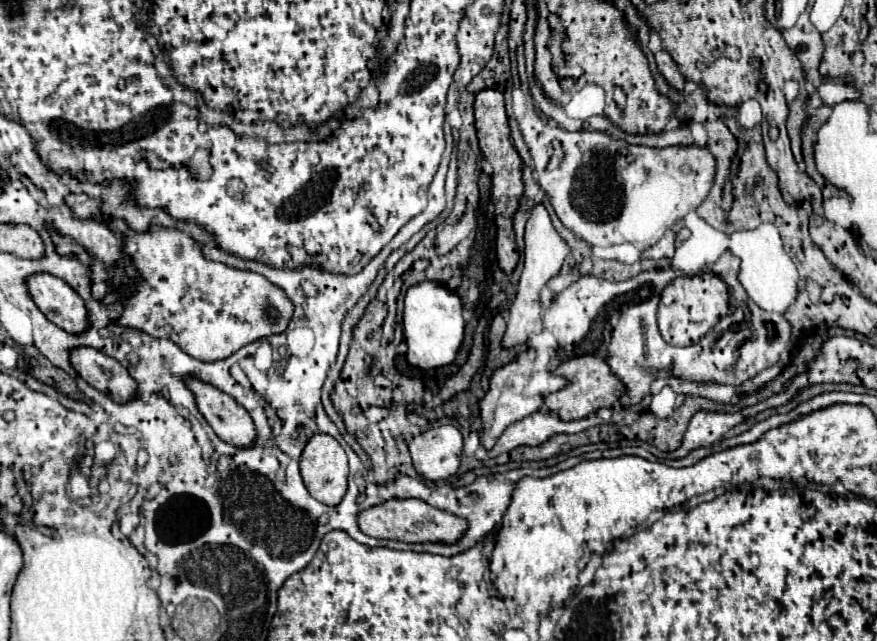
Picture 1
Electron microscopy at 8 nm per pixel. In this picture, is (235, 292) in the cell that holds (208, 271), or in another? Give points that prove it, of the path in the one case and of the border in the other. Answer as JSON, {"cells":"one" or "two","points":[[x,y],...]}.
{"cells":"one","points":[[225,276]]}

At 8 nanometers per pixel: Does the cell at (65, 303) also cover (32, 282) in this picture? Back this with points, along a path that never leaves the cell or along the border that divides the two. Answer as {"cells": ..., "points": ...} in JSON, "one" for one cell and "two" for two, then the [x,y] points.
{"cells":"one","points":[[45,290]]}

